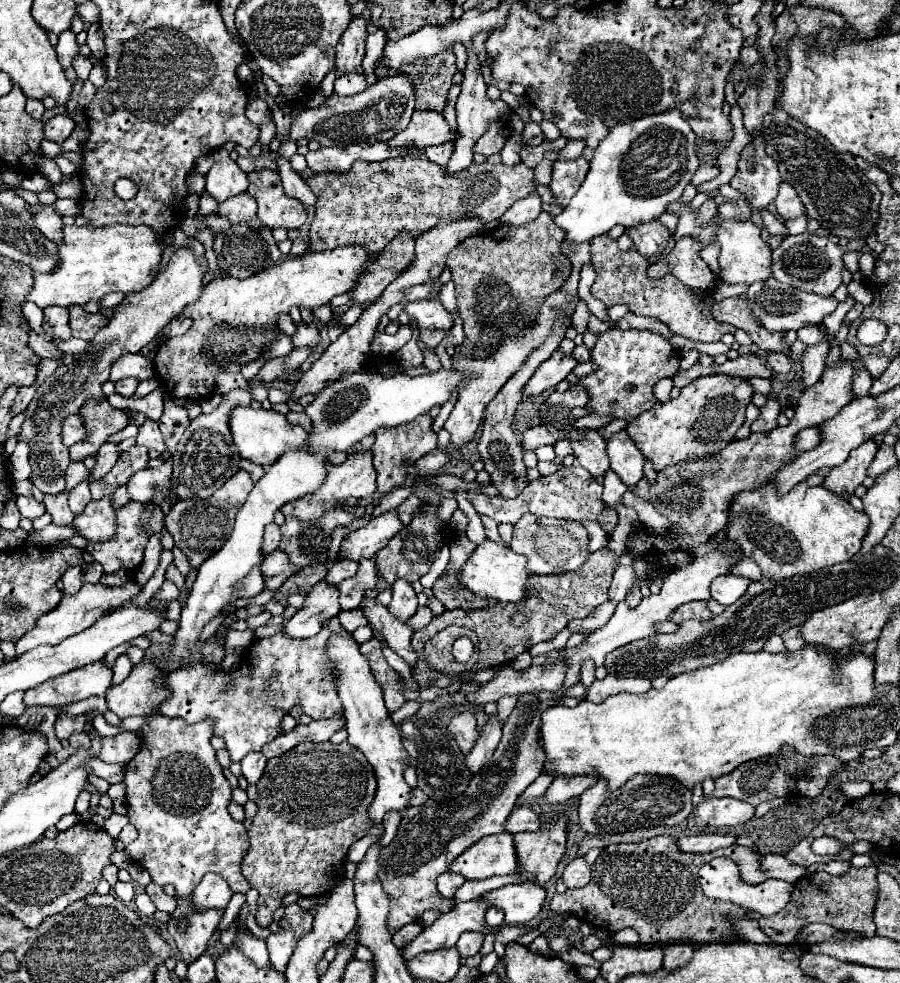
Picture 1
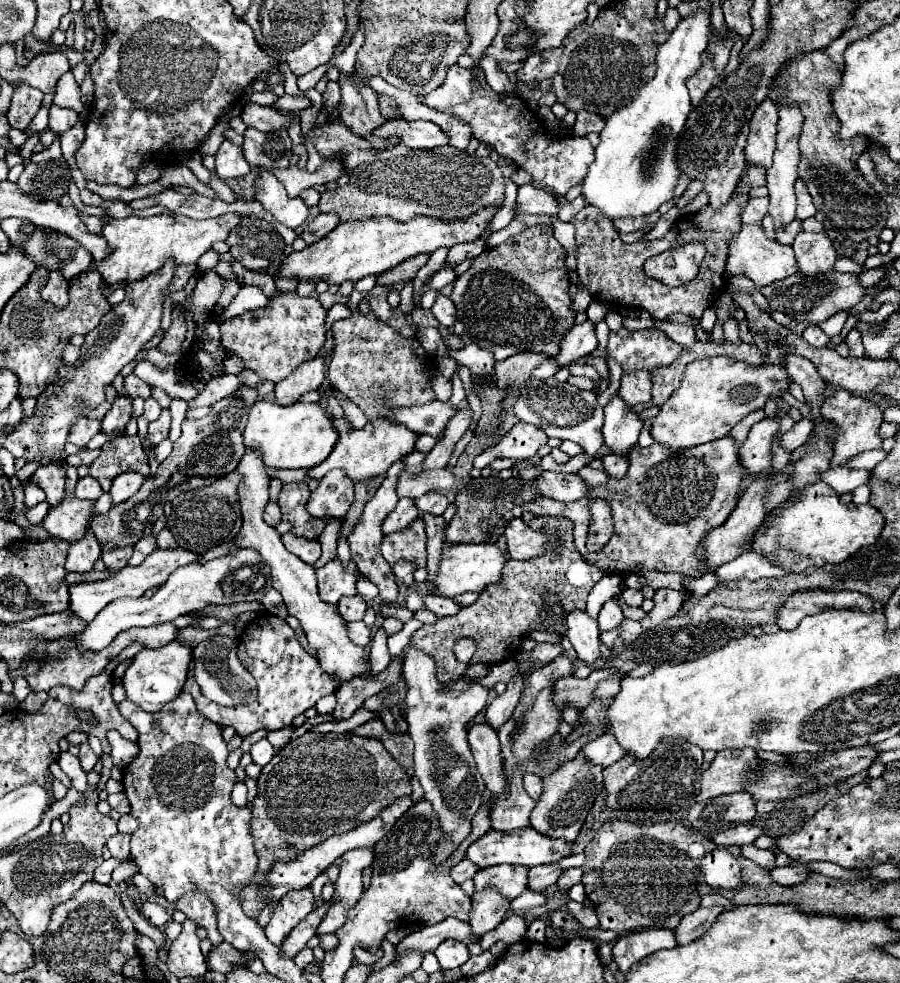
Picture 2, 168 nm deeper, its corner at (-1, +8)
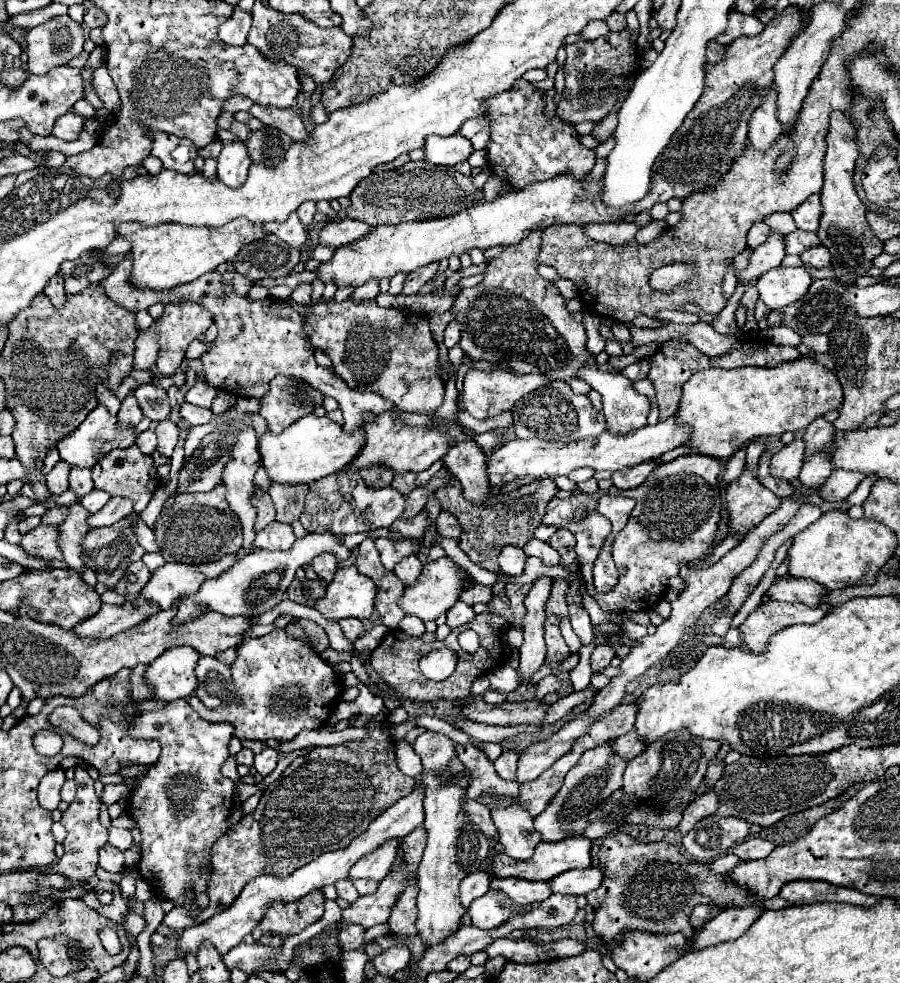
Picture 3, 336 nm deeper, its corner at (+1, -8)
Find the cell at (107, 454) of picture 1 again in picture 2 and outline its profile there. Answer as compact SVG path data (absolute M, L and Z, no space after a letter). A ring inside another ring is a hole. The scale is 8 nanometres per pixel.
M117 396L111 410L101 420L101 432L111 436L109 442L115 442L121 436L121 430L127 426L129 418L131 418L131 398Z

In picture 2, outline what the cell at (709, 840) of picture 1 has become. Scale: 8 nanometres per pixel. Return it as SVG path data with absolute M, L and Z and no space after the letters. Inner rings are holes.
M737 824L737 828L729 828L729 830L723 830L723 832L713 834L711 840L717 846L731 846L731 844L745 846L745 844L751 844L761 834L763 834L761 828L757 828L753 824Z

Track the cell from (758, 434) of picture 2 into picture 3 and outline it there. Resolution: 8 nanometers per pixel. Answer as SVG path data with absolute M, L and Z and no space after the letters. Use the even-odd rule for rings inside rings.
M745 468L739 480L727 486L725 498L729 508L729 528L739 536L739 540L743 540L747 532L773 514L781 504L781 498L767 490L749 468Z

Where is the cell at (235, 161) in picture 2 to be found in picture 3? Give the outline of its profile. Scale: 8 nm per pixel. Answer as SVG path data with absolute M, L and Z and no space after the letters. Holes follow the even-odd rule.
M227 142L223 144L223 150L217 158L217 176L227 184L229 188L243 186L247 178L247 170L251 166L251 158L247 154L247 148L243 142Z

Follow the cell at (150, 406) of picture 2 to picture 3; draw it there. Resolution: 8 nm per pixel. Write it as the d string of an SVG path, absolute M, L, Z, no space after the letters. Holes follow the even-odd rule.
M151 430L141 432L141 434L139 434L139 440L137 440L137 446L139 446L141 454L151 456L151 454L155 452L155 448L157 448L157 438L155 438L155 432L151 432Z

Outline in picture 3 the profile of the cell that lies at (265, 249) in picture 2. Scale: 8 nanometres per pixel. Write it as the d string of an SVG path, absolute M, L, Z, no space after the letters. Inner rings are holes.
M269 234L263 240L241 248L233 266L237 272L243 272L245 276L251 276L251 280L259 282L263 278L287 276L299 264L299 258L299 248L291 248L277 236Z

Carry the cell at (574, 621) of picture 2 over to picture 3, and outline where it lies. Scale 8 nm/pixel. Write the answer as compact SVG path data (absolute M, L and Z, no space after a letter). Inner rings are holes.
M569 604L569 618L571 618L573 630L581 638L581 642L589 644L593 640L593 628L591 628L591 618L589 618L587 610L581 604Z

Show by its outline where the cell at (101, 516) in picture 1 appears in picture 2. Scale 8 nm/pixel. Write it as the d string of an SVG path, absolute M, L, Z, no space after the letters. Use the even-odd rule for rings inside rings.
M65 498L57 508L49 510L45 516L43 528L57 538L77 542L85 536L89 522L93 520L93 500L79 500L79 498Z

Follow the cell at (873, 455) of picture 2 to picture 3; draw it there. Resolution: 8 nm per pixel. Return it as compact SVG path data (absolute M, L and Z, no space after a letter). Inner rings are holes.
M833 470L831 476L819 488L819 494L827 502L845 500L865 478L863 472L847 472L847 470Z

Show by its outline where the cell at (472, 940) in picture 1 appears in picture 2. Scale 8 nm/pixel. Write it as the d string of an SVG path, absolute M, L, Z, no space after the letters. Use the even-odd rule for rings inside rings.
M481 892L481 896L473 896L473 908L469 920L473 938L479 940L485 932L493 930L505 918L507 906L509 900L497 896L497 892Z

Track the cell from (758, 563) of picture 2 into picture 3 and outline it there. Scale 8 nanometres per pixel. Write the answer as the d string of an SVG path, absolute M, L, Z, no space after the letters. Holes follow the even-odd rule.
M777 578L767 592L767 596L771 596L773 600L801 602L809 608L821 606L823 596L827 594L829 590L823 584L817 584L813 580L803 580L803 578Z

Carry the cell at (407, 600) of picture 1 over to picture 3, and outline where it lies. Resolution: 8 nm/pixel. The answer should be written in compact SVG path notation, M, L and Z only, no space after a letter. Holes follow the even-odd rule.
M411 554L411 556L407 556L405 560L401 560L401 562L395 566L395 574L399 576L399 580L401 580L405 586L409 586L411 582L417 580L421 568L423 568L423 564L421 564L421 560L417 558L417 554Z

